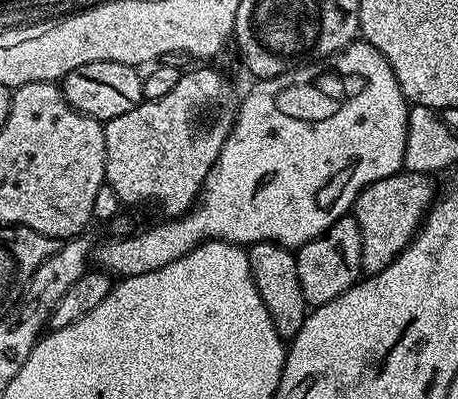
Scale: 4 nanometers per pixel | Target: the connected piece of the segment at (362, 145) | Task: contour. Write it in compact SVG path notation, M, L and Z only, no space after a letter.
M354 40L349 46L343 47L340 52L333 54L330 58L324 59L317 71L305 70L300 74L297 68L286 69L284 74L278 78L263 78L254 81L253 87L245 94L245 99L240 99L235 110L233 127L207 176L207 180L201 186L201 192L197 196L188 212L180 216L170 217L165 222L157 222L154 226L149 226L146 230L131 232L126 236L113 236L110 242L105 242L96 247L95 262L100 269L110 276L118 279L130 278L131 276L143 276L143 272L155 272L155 268L163 268L175 260L179 260L187 252L191 252L196 246L203 242L232 242L235 246L248 248L257 242L274 242L280 246L299 248L311 240L315 240L320 234L325 234L335 224L335 220L346 217L356 207L357 198L368 186L375 184L375 180L383 180L387 176L398 173L402 169L404 162L405 145L408 142L408 116L410 103L405 101L403 92L399 88L399 80L395 80L395 72L391 64L370 42L364 40Z

